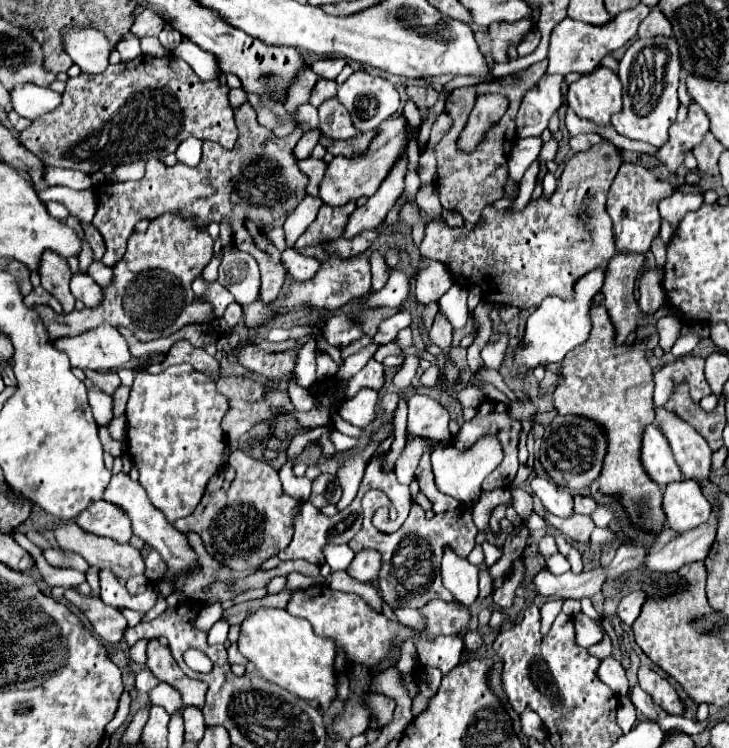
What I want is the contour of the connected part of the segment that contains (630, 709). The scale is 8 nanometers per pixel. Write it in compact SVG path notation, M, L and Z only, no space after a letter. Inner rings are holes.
M620 698L620 708L618 708L616 722L618 722L618 726L620 726L624 732L628 732L628 730L634 726L634 722L636 722L636 708L634 708L634 704L630 702L630 698Z

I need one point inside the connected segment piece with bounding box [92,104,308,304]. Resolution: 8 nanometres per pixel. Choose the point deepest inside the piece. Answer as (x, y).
(257, 183)

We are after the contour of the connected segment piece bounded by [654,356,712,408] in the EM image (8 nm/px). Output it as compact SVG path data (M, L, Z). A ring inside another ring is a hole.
M682 356L682 358L676 358L676 360L668 362L666 366L662 366L654 374L654 384L656 384L654 404L658 408L666 404L666 400L672 394L672 384L678 384L680 380L688 382L690 394L696 402L712 392L706 378L704 378L704 358L700 358L700 356Z

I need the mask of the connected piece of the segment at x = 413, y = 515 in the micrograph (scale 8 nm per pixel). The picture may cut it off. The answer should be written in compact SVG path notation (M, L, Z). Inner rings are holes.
M372 492L364 494L362 510L364 510L362 528L348 542L348 546L354 552L362 550L362 548L376 548L382 554L380 588L382 588L384 602L392 610L396 610L398 606L420 610L422 604L428 604L428 600L436 600L436 598L454 600L454 596L442 584L440 562L442 562L444 548L452 548L462 558L466 558L470 554L470 550L474 548L478 528L474 526L468 508L456 508L452 512L442 512L428 520L424 516L424 510L418 504L414 504L404 526L394 534L384 534L374 528L374 524L372 524L372 516L374 516L372 514Z

